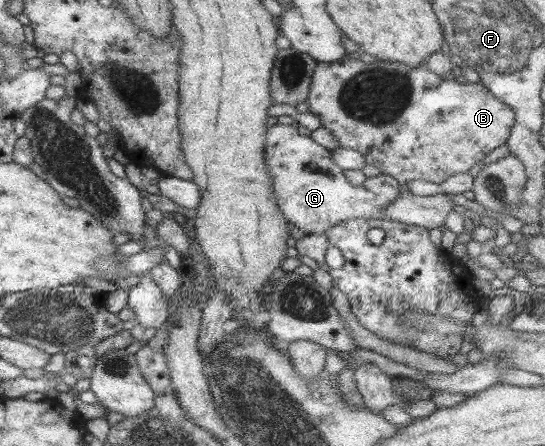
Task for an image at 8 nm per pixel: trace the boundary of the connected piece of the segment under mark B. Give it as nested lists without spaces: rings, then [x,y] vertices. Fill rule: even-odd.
[[[345,57],[337,62],[317,63],[313,78],[310,84],[310,90],[306,102],[309,103],[308,111],[319,116],[321,126],[331,130],[333,136],[339,140],[340,148],[349,148],[359,152],[364,157],[367,165],[375,166],[382,174],[393,176],[401,187],[405,187],[413,180],[423,180],[425,182],[442,184],[445,180],[460,173],[468,173],[476,164],[479,164],[493,152],[497,147],[508,142],[511,130],[515,124],[515,113],[510,106],[501,102],[493,96],[481,82],[479,83],[459,83],[458,81],[447,80],[435,72],[429,70],[425,64],[420,66],[405,66],[401,62],[385,61],[375,59],[371,63],[363,62],[361,59]]]

